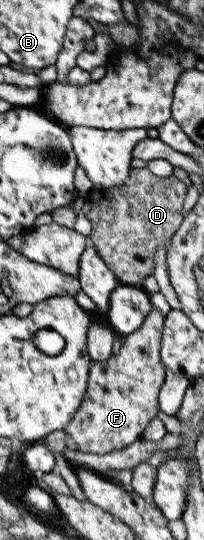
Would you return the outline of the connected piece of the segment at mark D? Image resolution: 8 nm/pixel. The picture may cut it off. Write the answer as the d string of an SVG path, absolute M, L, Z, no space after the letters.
M146 167L132 169L123 185L103 189L93 187L87 194L81 212L92 221L90 242L121 284L141 287L146 276L153 274L156 250L169 242L181 225L186 192L186 184L175 175L159 177Z

